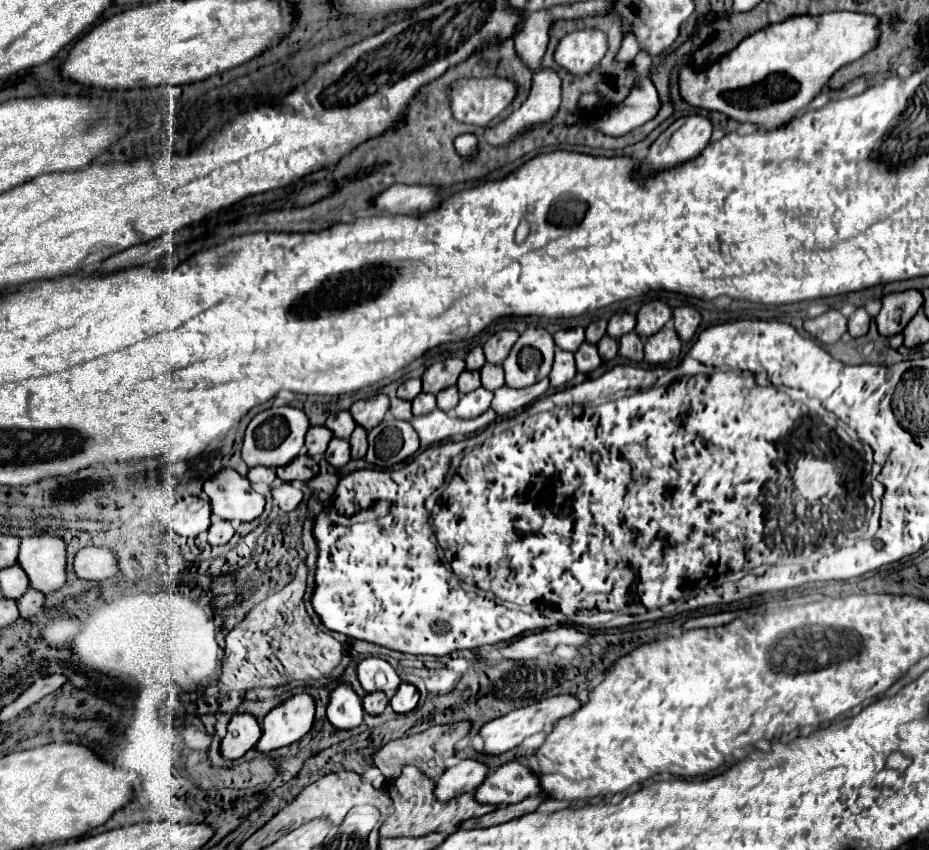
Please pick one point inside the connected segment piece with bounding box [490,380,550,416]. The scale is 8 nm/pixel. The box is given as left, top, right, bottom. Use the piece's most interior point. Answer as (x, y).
(506, 400)

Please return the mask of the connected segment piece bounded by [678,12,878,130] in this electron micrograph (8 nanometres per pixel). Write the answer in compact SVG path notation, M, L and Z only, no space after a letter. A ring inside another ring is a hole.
M832 12L818 16L794 16L784 22L760 28L758 32L744 38L726 56L722 56L716 64L700 72L694 72L694 68L682 68L678 76L679 91L688 104L722 112L736 122L750 122L762 130L784 128L784 124L788 124L822 92L838 68L858 60L868 50L872 50L876 46L876 36L878 20L876 16L868 14ZM768 72L788 72L788 76L796 76L796 80L800 80L800 96L794 96L792 100L770 101L765 107L748 108L748 112L744 112L744 108L732 108L732 104L724 100L724 92L728 92L728 88L756 84L756 80L764 80Z

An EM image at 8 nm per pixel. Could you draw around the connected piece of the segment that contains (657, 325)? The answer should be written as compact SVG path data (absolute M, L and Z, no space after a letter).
M652 300L638 310L634 330L640 338L648 338L656 334L662 326L666 326L670 320L672 320L672 308L662 300Z

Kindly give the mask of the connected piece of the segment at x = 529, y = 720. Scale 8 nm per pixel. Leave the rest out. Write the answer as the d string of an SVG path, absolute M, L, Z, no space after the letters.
M554 696L554 698L546 698L546 700L536 702L536 704L518 708L518 710L512 710L500 718L494 718L494 720L486 722L478 732L478 736L484 740L484 754L488 754L488 756L504 754L504 752L516 748L518 744L522 744L528 736L548 728L550 724L554 724L556 720L560 720L564 716L570 716L578 708L580 708L580 702L574 696Z

